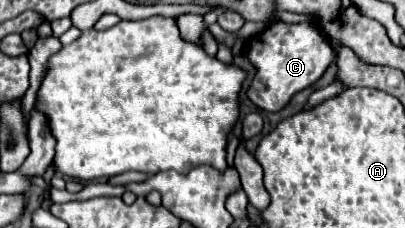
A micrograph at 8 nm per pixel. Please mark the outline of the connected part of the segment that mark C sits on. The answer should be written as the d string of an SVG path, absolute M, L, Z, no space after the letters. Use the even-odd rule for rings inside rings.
M274 23L268 25L260 35L248 39L248 59L256 67L256 75L248 87L248 97L254 105L266 111L280 111L294 93L314 85L324 71L338 59L336 51L328 47L328 39L320 35L316 23Z

